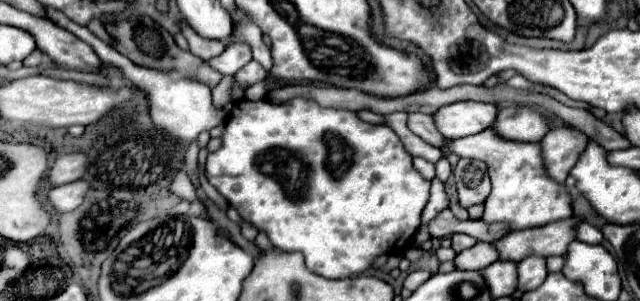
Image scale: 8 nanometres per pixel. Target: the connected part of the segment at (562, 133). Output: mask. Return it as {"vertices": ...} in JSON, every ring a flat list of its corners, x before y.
{"vertices":[[560,124,550,130,540,142,550,178,564,182,572,166,578,162,580,154,586,150,588,142,590,138,586,134,580,134,580,130,568,124]]}

